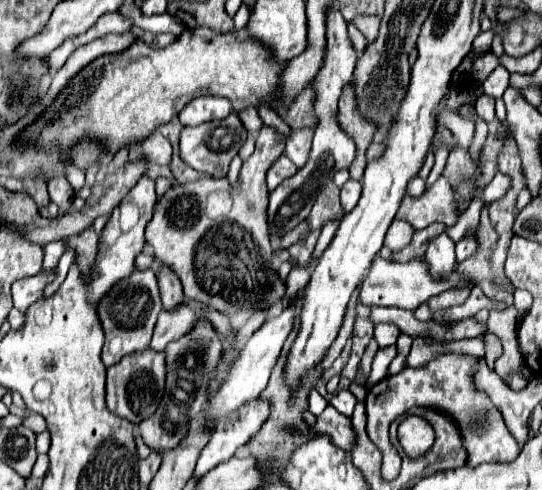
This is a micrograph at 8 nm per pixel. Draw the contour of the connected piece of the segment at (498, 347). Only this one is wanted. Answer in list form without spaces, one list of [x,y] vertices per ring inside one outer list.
[[[491,332],[482,335],[481,338],[485,341],[485,358],[490,369],[494,370],[495,360],[502,355],[503,348],[499,339]]]

